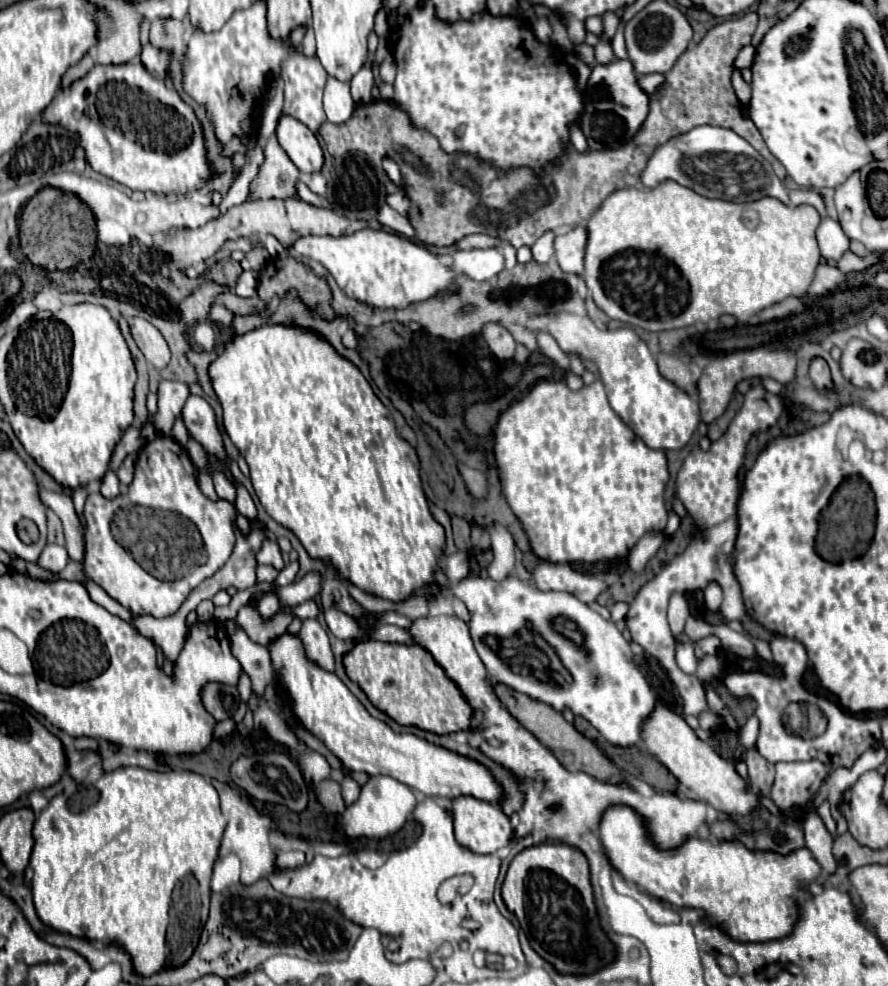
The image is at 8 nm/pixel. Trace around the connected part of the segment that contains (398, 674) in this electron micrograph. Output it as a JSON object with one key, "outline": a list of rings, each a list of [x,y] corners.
{"outline":[[[356,640],[342,658],[346,676],[358,684],[368,700],[394,722],[416,726],[434,734],[462,732],[470,728],[472,710],[454,682],[430,658],[430,652],[416,644],[388,644],[378,640]]]}

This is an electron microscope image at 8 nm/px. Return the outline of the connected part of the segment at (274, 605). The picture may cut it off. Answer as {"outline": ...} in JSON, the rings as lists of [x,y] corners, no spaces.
{"outline":[[[268,592],[268,594],[260,600],[260,604],[258,604],[258,614],[260,614],[260,618],[264,618],[264,620],[272,618],[278,610],[280,610],[280,602],[278,602],[278,598],[276,598],[272,592]]]}

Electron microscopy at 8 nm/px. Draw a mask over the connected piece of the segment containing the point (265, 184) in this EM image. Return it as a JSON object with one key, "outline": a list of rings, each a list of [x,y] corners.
{"outline":[[[272,134],[264,148],[264,166],[258,168],[258,174],[250,182],[250,198],[252,200],[294,198],[298,178],[300,170],[286,156],[276,136]]]}

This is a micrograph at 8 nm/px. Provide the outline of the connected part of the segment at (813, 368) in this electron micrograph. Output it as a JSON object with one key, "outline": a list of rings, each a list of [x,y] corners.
{"outline":[[[812,358],[812,362],[810,362],[810,380],[818,390],[828,388],[832,384],[830,370],[828,370],[828,364],[826,364],[824,358]]]}

